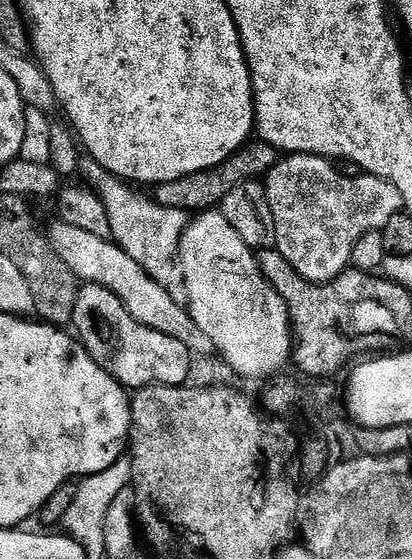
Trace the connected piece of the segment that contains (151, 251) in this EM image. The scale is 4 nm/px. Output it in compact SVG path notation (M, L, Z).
M128 182L124 185L124 192L128 192L128 204L120 204L120 200L116 200L116 204L105 206L112 227L111 239L119 248L126 250L126 254L130 254L130 258L134 258L134 262L138 262L138 266L142 266L146 274L154 278L154 282L158 282L168 292L179 293L184 287L184 271L178 259L180 237L190 223L189 213L167 208L149 197L147 200L140 193L143 191Z

